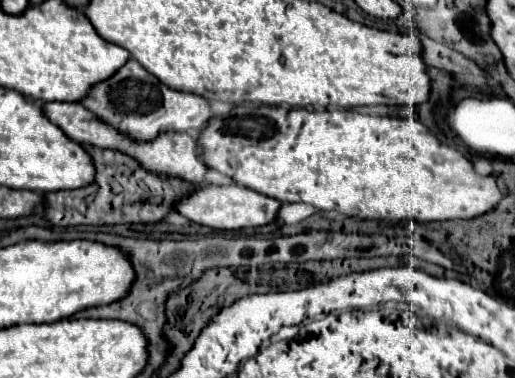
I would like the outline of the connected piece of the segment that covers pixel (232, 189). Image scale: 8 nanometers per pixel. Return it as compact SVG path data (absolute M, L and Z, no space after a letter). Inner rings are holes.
M204 183L200 189L194 191L194 195L186 195L186 203L178 203L178 213L198 225L206 225L212 229L242 229L274 221L278 207L278 201L240 185Z

